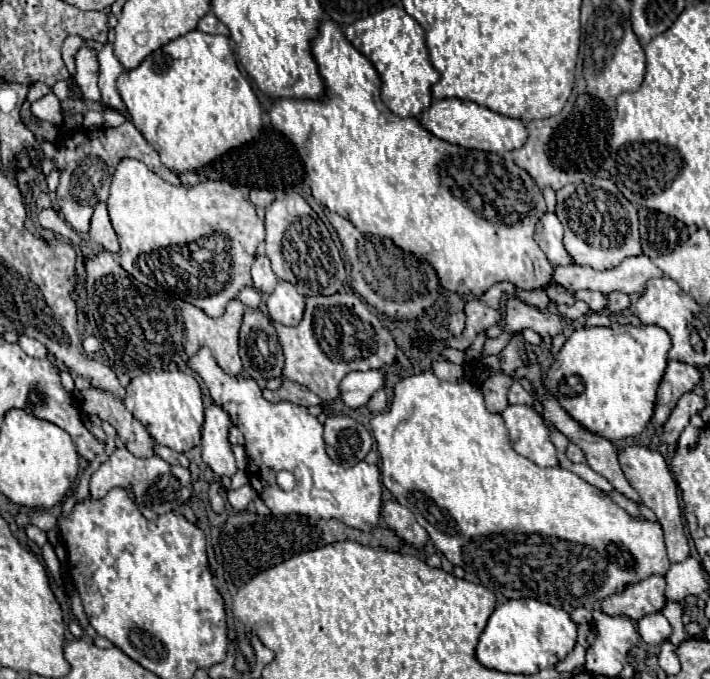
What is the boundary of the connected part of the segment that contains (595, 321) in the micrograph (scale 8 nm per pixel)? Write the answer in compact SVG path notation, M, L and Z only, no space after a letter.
M592 312L586 318L586 326L610 326L610 316L606 312Z

